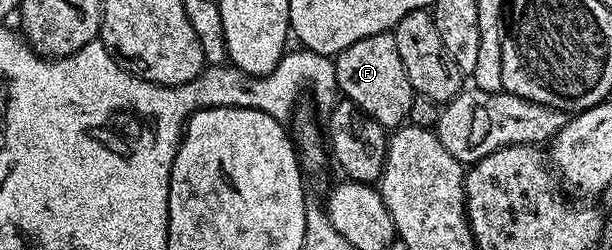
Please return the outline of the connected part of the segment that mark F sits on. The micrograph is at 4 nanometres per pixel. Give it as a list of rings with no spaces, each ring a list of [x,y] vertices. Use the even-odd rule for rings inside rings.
[[[394,32],[369,35],[365,39],[357,39],[353,47],[345,47],[334,58],[335,78],[339,84],[339,93],[346,100],[353,102],[366,117],[372,117],[388,131],[394,131],[408,120],[410,107],[416,99],[416,92],[409,83],[409,75],[405,75],[405,63],[401,63],[401,55],[397,55],[397,39]]]

